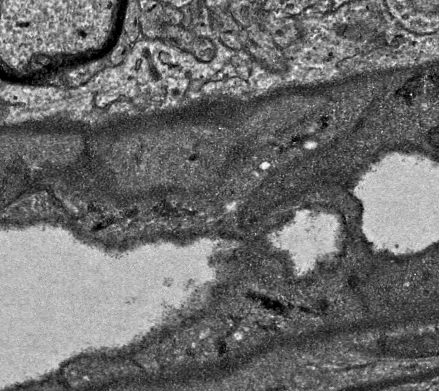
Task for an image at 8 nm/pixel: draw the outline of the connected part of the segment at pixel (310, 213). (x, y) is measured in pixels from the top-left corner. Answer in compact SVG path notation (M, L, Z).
M304 207L267 232L264 240L284 257L293 279L306 280L338 264L348 242L347 222L338 211L325 212Z

